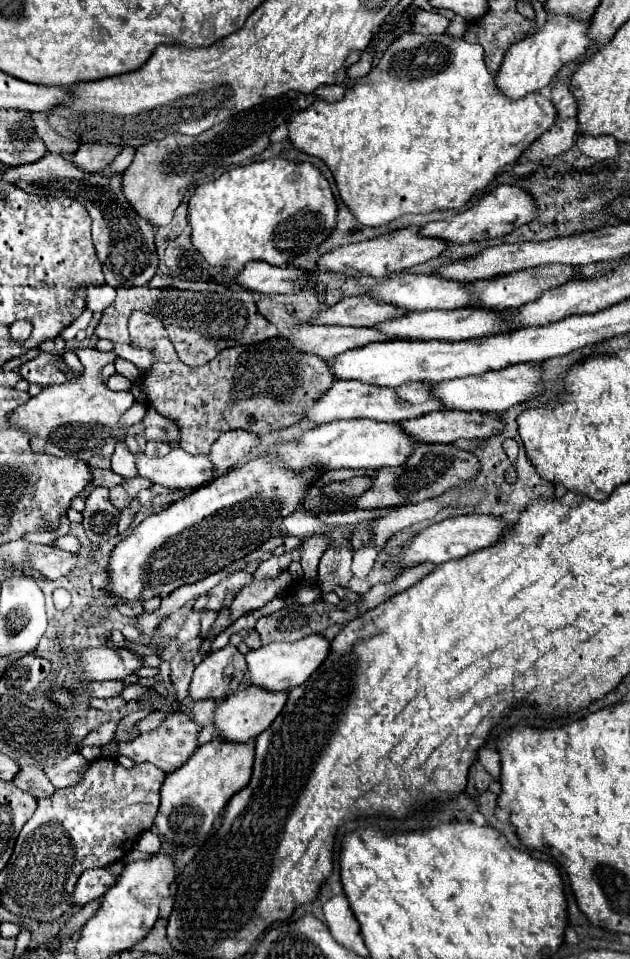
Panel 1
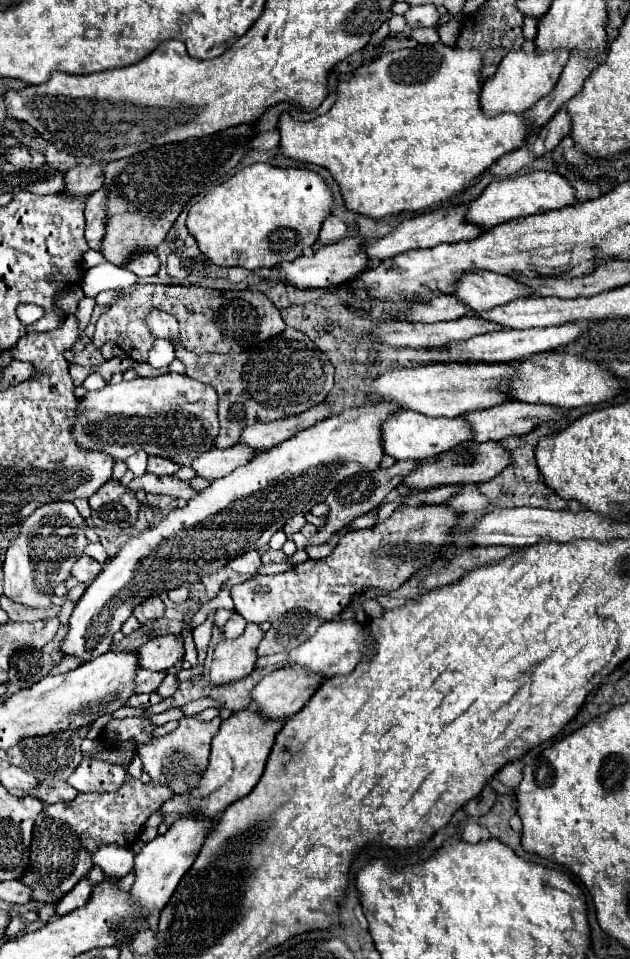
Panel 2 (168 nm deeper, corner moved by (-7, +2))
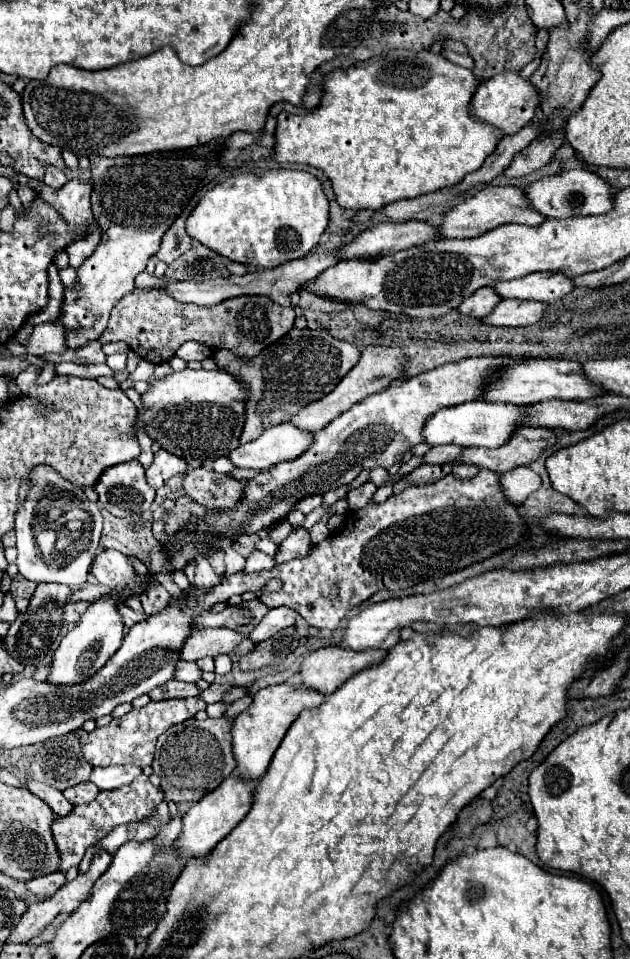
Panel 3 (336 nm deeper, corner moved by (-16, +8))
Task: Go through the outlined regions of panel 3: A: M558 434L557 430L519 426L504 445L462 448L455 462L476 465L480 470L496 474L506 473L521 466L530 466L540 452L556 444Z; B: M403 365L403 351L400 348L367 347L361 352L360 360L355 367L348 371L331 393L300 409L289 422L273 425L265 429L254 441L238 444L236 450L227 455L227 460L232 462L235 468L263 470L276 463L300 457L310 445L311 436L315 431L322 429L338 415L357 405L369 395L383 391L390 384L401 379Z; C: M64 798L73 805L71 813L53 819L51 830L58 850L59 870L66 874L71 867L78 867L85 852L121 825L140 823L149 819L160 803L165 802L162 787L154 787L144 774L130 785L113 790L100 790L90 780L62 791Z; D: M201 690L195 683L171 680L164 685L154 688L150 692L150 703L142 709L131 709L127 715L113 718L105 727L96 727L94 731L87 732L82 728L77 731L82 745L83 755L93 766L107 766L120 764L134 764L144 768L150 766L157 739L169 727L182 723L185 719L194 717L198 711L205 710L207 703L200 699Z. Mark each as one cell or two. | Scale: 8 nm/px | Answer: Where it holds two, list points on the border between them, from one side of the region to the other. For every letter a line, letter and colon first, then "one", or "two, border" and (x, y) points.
A: one
B: two, border (288, 422), (300, 428), (312, 434)
C: two, border (101, 790), (87, 803), (73, 806)
D: two, border (198, 696), (191, 695), (151, 701)

